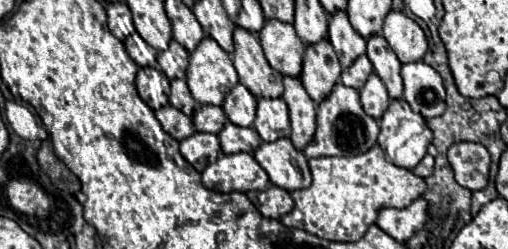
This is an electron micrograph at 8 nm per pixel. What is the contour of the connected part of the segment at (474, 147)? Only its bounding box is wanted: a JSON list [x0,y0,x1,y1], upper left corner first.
[447,142,491,190]

